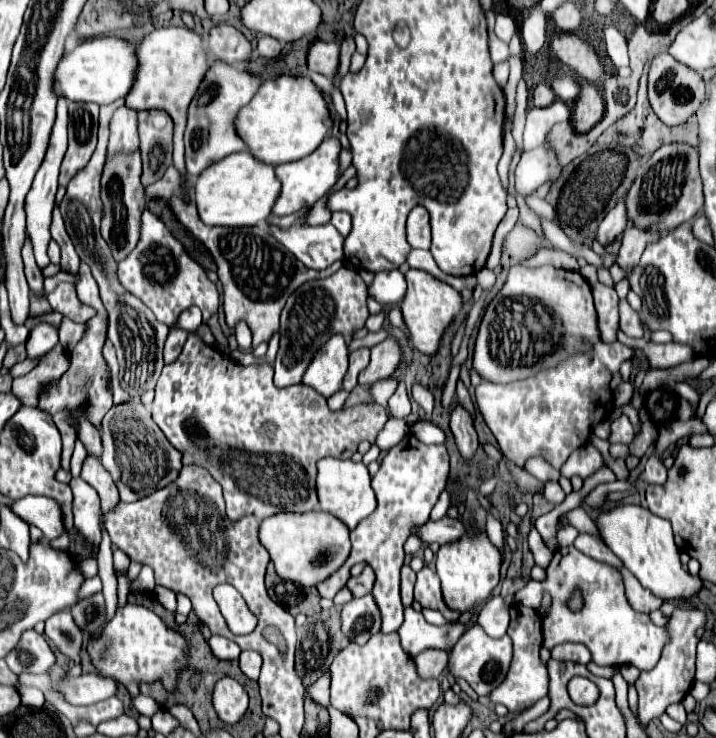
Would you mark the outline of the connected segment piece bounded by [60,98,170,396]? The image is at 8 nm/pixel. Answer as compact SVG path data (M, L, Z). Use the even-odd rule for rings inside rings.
M116 100L110 106L100 106L100 128L98 128L98 148L92 154L90 162L86 168L82 168L68 184L66 196L60 204L60 212L68 230L68 236L80 256L82 262L86 262L92 270L94 280L98 282L100 288L100 298L102 304L108 312L108 340L114 344L118 362L120 362L120 384L122 388L130 394L136 396L136 382L144 382L144 388L148 388L148 382L154 388L154 380L158 380L162 372L162 346L164 340L170 332L170 328L162 322L158 322L152 314L152 310L140 302L140 298L134 298L124 286L118 282L116 270L118 264L110 254L110 246L100 234L100 218L102 218L102 202L100 202L100 174L104 166L104 156L106 156L106 146L108 146L108 124L116 108L120 108L124 100Z

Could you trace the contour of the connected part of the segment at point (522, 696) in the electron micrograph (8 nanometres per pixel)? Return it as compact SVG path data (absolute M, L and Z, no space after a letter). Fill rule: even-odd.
M510 606L510 626L508 636L514 644L514 656L510 662L510 670L500 686L496 686L494 692L488 694L488 700L494 704L504 704L512 714L524 712L532 704L536 704L540 698L548 696L548 670L540 662L540 614L534 608L526 606Z

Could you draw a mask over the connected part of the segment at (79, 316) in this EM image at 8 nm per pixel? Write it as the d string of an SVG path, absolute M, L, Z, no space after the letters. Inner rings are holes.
M60 282L56 286L56 298L48 298L48 300L50 300L50 306L56 308L56 312L70 318L72 322L86 322L88 318L92 318L96 314L94 308L90 308L78 300L76 288L70 282Z

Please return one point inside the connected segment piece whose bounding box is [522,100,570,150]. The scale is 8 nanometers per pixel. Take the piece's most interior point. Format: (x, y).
(539, 121)

